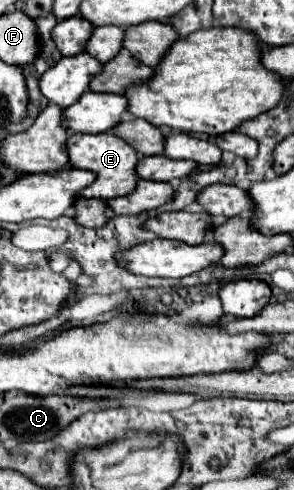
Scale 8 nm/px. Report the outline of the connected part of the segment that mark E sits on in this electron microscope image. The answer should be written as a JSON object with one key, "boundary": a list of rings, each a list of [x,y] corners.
{"boundary":[[[72,133],[66,141],[68,147],[68,159],[70,165],[76,169],[86,169],[96,175],[96,181],[80,191],[80,197],[96,197],[96,199],[112,199],[122,197],[134,191],[138,175],[136,175],[136,163],[138,153],[120,137],[114,133],[98,133],[98,135],[84,135],[84,133]]]}

